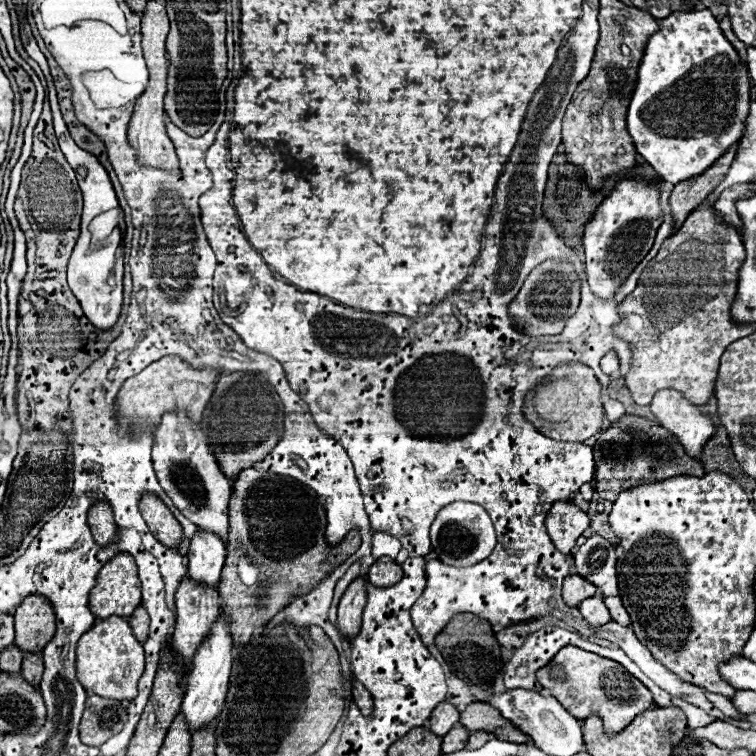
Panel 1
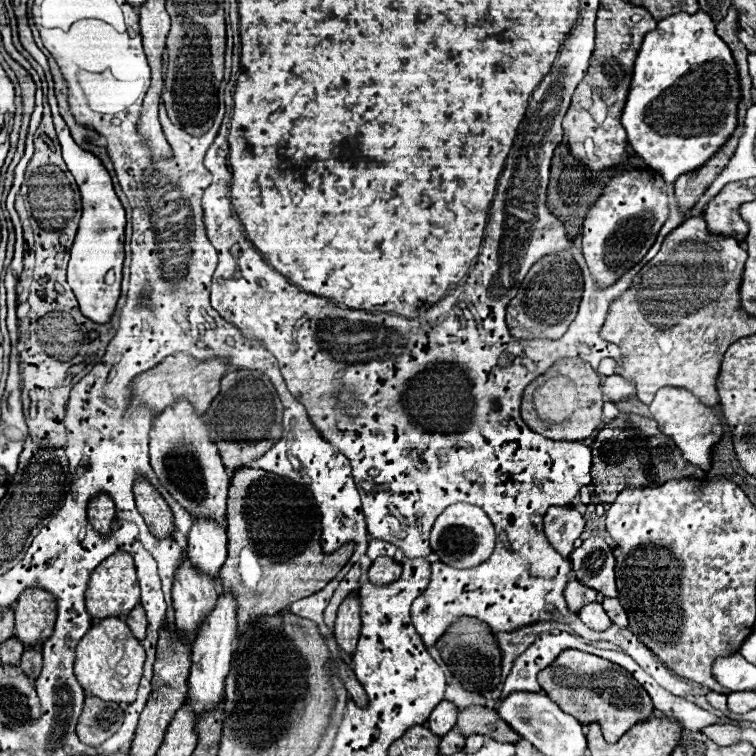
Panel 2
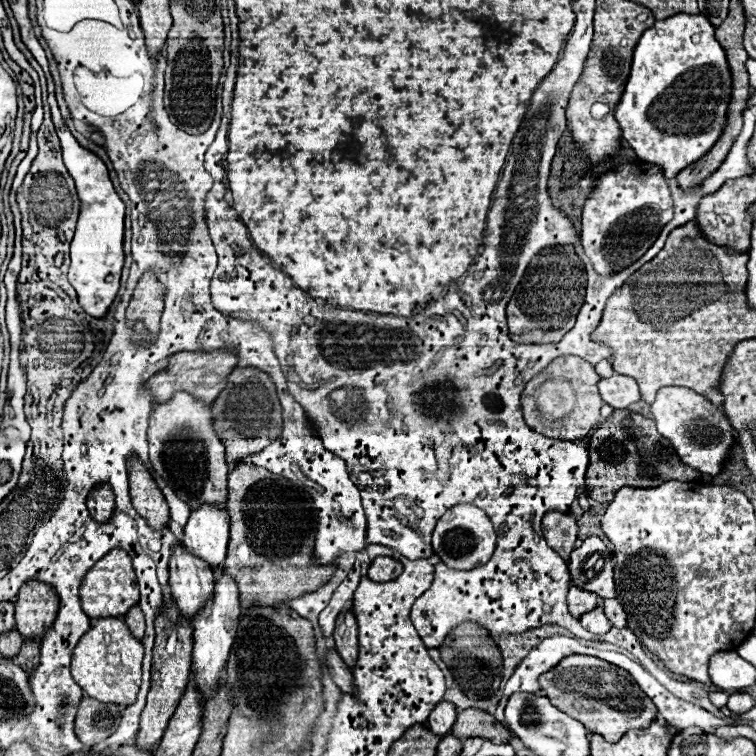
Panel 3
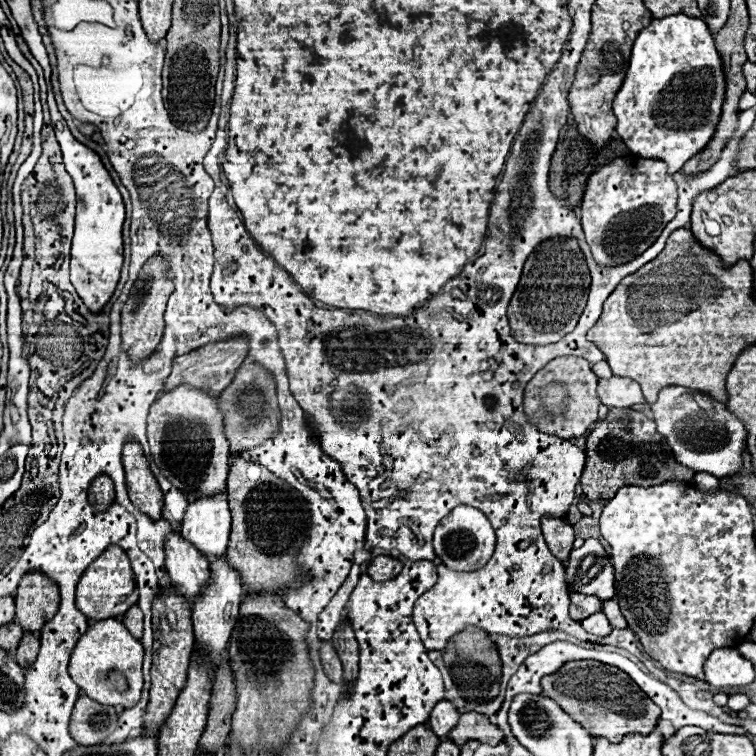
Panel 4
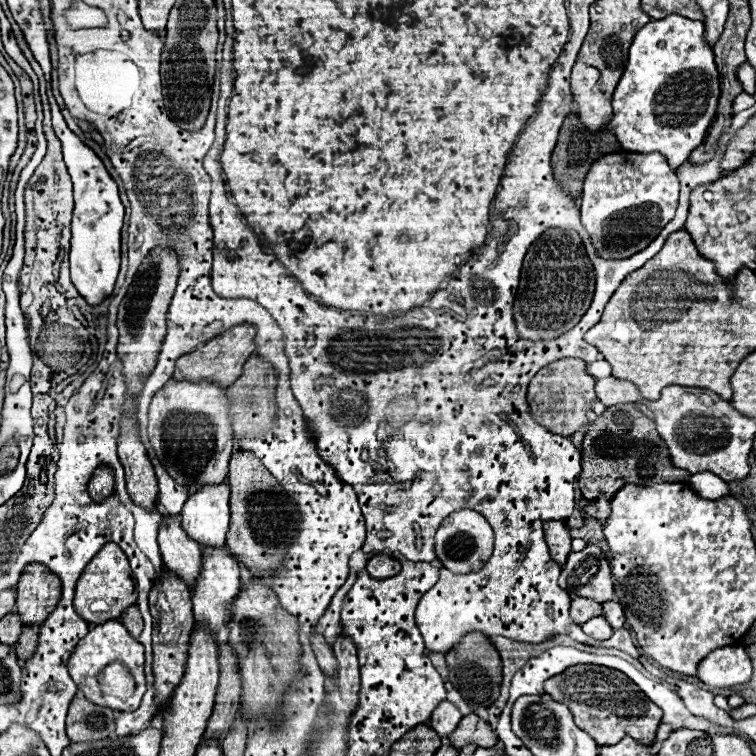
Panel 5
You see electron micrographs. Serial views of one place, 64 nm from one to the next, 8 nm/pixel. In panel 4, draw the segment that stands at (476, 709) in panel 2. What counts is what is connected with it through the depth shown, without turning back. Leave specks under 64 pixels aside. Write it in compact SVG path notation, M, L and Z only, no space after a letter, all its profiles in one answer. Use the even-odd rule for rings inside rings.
M464 712L460 714L458 724L450 730L448 738L452 738L456 744L464 744L468 738L480 738L480 742L486 744L500 744L504 740L504 734L498 726L490 724L490 720L484 714L478 712Z

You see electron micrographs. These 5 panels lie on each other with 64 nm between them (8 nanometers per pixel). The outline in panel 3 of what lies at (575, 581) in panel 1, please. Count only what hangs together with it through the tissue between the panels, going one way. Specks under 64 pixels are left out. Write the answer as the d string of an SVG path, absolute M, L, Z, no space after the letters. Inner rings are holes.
M574 584L568 588L568 608L570 608L570 614L576 616L576 618L580 614L584 614L584 610L590 610L592 606L598 606L598 602L600 602L600 598L592 592L586 592L586 590L582 590Z

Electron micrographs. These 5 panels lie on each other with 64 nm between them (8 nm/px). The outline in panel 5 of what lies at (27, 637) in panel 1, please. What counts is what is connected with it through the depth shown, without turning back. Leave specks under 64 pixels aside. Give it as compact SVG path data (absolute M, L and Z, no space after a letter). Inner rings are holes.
M26 566L16 586L16 612L24 626L40 626L58 606L62 586L56 576L44 566Z

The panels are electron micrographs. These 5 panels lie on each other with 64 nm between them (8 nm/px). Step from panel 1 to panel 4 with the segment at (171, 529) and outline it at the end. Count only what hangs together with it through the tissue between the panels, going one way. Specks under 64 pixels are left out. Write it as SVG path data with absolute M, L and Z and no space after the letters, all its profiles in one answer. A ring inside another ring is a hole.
M128 442L122 452L122 462L126 470L126 484L128 484L128 496L132 504L142 512L148 514L152 520L162 518L164 510L164 494L154 478L154 474L148 468L148 460L144 458L144 452L140 450L138 442Z

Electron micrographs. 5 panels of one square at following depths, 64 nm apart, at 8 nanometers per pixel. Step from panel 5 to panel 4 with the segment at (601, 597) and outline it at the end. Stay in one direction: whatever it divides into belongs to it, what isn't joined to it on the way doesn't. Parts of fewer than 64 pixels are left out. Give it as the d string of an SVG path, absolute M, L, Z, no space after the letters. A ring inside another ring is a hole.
M588 538L582 548L570 552L566 582L570 590L596 594L600 600L614 598L614 568L608 552L596 538Z

